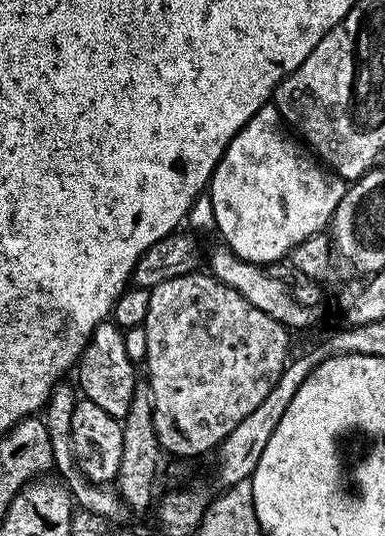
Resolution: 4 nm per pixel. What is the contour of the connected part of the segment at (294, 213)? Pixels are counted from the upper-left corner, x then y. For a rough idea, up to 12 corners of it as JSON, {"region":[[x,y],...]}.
{"region":[[264,106],[209,195],[222,243],[278,264],[322,233],[348,181]]}

